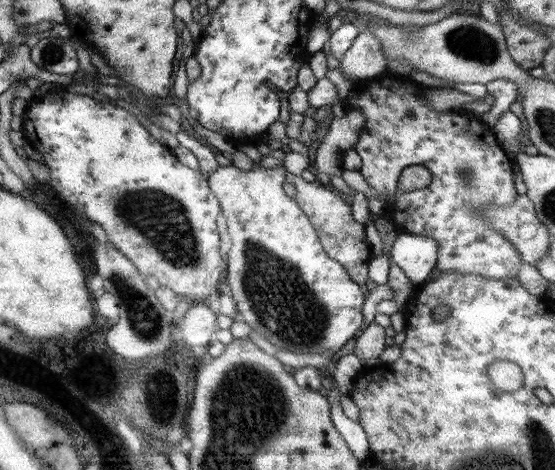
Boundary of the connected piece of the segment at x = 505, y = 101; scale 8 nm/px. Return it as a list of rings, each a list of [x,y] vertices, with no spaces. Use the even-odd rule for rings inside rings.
[[[496,78],[485,84],[486,94],[494,98],[488,112],[477,116],[479,120],[488,128],[495,126],[496,120],[509,110],[510,105],[516,100],[518,86],[508,78]]]

